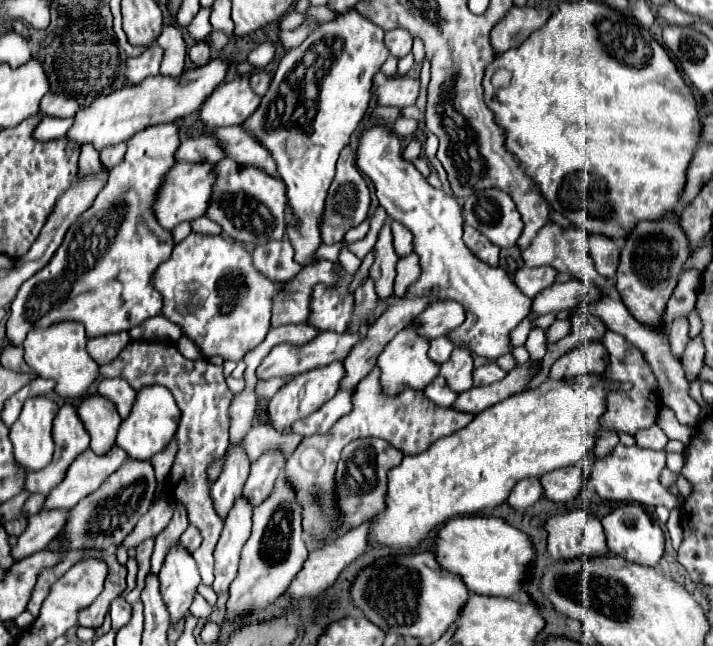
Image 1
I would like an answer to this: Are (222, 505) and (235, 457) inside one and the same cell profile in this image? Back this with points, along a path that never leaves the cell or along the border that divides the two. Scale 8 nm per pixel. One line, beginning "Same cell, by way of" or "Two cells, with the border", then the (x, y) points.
Same cell, by way of (225, 500)

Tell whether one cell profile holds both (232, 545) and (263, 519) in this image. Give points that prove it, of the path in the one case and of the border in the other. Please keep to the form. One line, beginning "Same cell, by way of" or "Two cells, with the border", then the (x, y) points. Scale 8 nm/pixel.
Two cells, with the border (229, 593), (230, 584), (236, 578), (239, 570), (243, 547), (251, 536), (255, 507)

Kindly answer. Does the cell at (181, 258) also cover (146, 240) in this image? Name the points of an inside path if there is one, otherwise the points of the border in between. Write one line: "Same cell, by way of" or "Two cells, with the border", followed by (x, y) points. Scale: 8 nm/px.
Two cells, with the border (161, 315), (162, 297), (160, 293), (157, 293), (156, 289), (153, 289), (151, 279), (156, 268), (168, 260), (175, 243)

